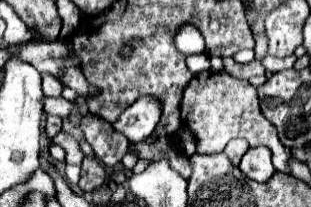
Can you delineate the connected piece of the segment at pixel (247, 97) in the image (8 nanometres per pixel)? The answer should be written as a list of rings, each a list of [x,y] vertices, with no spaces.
[[[202,71],[192,77],[184,91],[182,99],[182,119],[190,127],[190,131],[196,137],[196,153],[222,153],[226,143],[236,137],[244,137],[250,147],[256,145],[266,145],[272,151],[274,157],[274,167],[280,173],[288,173],[288,159],[284,157],[284,151],[288,151],[276,133],[276,127],[260,113],[258,101],[256,101],[256,89],[244,81],[228,75],[226,71]]]

